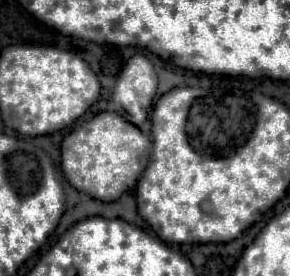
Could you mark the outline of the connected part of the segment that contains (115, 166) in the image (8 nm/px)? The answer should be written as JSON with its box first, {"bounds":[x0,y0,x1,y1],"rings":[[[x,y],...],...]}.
{"bounds":[61,113,151,201],"rings":[[[97,113],[91,121],[83,123],[81,127],[77,127],[75,131],[71,131],[69,135],[65,135],[63,143],[61,143],[61,167],[63,167],[63,175],[67,177],[67,181],[87,193],[93,199],[99,201],[117,201],[127,189],[133,189],[137,183],[137,177],[141,175],[141,171],[147,167],[149,161],[149,151],[151,149],[151,141],[147,135],[143,135],[135,125],[131,125],[129,121],[125,121],[119,113]]]}

